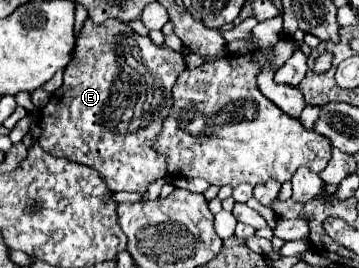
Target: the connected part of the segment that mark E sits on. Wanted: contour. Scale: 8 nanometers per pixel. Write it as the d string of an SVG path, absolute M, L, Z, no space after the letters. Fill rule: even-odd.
M87 17L77 37L73 61L65 69L65 83L41 111L39 145L53 157L65 157L97 169L113 191L145 195L153 181L167 175L167 157L153 149L153 141L173 107L173 85L181 71L185 71L185 63L179 51L153 45L149 37L137 35L121 19L107 19L101 25L93 25Z

